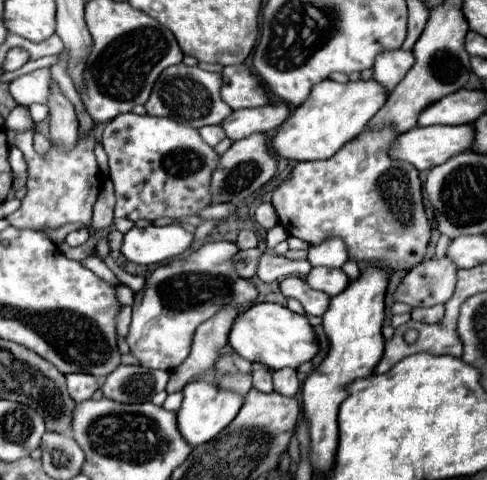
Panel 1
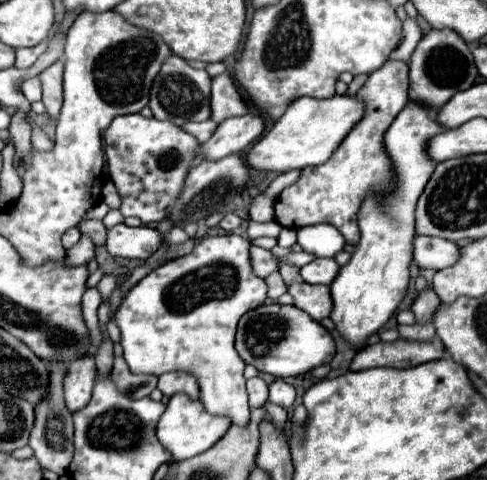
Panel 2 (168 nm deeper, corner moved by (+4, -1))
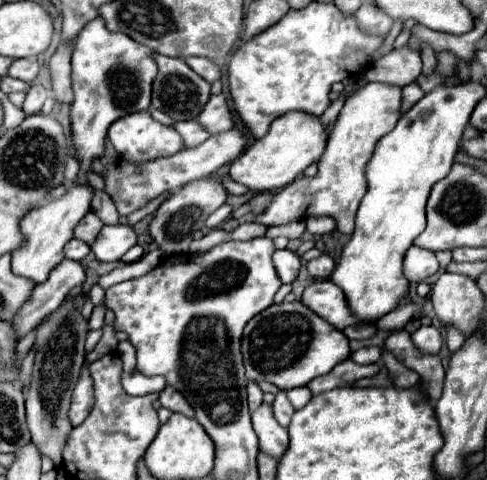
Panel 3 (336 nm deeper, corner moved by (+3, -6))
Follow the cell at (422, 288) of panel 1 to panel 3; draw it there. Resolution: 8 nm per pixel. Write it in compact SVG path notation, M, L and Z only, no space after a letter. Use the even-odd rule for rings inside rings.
M421 326L415 334L411 334L411 338L417 344L417 348L421 348L423 352L429 352L429 354L437 354L439 348L443 346L441 332L435 326Z

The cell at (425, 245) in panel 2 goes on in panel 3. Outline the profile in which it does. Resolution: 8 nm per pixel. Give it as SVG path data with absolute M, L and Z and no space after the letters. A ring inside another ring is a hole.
M411 246L405 254L403 270L405 270L405 276L409 278L409 282L421 282L421 280L429 278L431 274L439 272L439 268L441 266L439 266L433 250Z

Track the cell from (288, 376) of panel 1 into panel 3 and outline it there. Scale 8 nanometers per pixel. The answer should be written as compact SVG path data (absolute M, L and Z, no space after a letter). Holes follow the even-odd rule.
M283 390L277 394L277 398L275 398L275 402L273 402L273 412L275 412L277 422L279 422L283 428L287 428L295 410L293 410L293 406L291 406L291 402L289 402L289 398L287 398L287 394L285 394Z

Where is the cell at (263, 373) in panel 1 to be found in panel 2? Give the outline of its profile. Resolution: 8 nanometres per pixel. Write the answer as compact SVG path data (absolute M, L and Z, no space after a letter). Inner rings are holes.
M254 377L246 381L246 389L248 389L248 405L254 407L262 407L268 401L268 385L262 377Z

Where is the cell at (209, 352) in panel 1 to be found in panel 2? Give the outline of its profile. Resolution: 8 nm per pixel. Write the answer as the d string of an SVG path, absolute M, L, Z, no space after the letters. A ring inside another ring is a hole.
M172 371L172 373L164 373L158 377L158 389L172 397L176 393L186 393L190 399L198 399L198 385L196 379L190 377L188 373L182 371Z

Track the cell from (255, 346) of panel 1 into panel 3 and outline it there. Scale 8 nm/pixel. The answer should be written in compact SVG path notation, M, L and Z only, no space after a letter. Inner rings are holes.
M301 302L273 304L251 318L243 330L241 352L247 378L253 382L273 382L279 390L307 386L313 378L331 372L351 354L347 336L325 320L317 318L317 314L305 308Z

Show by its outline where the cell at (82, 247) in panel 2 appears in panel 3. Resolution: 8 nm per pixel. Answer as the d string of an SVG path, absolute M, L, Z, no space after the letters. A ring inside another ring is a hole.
M65 258L59 266L55 266L49 278L43 284L35 286L31 300L25 304L25 308L21 308L17 320L13 320L17 338L25 336L29 330L41 324L41 320L47 314L55 312L63 302L63 298L67 296L67 292L73 286L83 284L83 280L85 280L85 268L81 262Z

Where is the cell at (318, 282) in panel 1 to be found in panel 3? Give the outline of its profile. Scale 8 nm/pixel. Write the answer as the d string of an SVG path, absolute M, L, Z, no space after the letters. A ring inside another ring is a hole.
M325 254L307 262L307 272L315 280L317 278L329 278L333 274L333 270L335 270L335 262L333 262L331 256L325 256Z

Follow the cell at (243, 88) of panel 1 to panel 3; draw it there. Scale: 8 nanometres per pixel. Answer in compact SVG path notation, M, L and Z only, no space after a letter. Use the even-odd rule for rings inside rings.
M215 94L211 96L211 100L205 104L201 116L197 118L199 124L203 124L211 134L217 134L217 132L225 132L229 128L235 126L233 122L233 114L227 106L227 100L223 94Z

